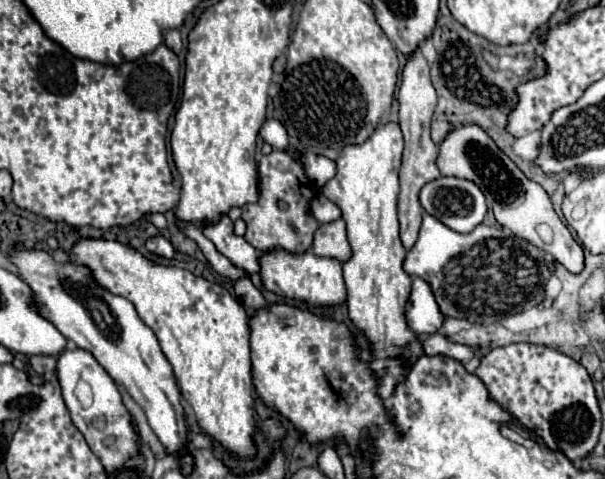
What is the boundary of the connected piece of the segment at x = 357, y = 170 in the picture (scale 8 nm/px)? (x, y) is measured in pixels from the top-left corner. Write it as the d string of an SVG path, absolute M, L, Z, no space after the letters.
M385 122L375 128L375 132L363 142L363 144L349 144L339 150L337 174L321 188L321 192L339 206L343 220L347 222L347 238L351 246L351 258L343 262L343 278L347 286L347 306L349 316L353 324L365 332L365 336L371 342L371 348L375 352L375 358L371 360L371 368L379 378L379 396L387 400L393 394L393 388L401 382L401 376L405 376L405 370L401 364L413 360L413 356L419 356L423 352L417 334L409 332L409 326L405 324L405 300L409 300L409 274L401 268L403 258L407 250L403 248L399 240L399 222L397 222L397 196L399 196L399 166L401 166L401 154L403 154L403 134L397 122Z

